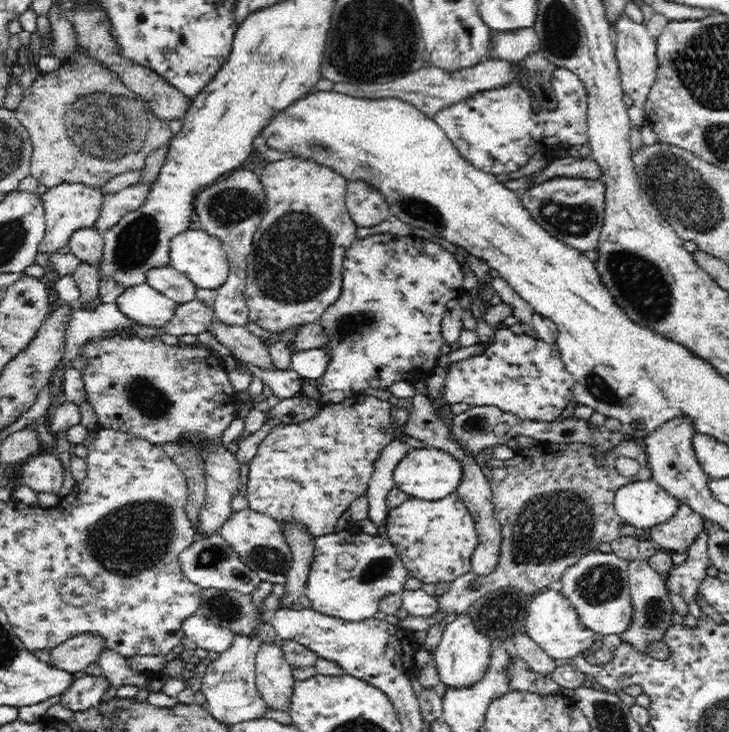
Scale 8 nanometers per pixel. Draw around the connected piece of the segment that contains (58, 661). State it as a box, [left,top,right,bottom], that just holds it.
[50,636,106,673]

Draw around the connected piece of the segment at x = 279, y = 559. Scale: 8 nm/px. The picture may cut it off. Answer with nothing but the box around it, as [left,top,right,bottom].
[218,507,293,585]

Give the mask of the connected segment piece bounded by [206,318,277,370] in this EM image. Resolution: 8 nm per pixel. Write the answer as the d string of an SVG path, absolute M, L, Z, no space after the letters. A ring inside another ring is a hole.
M214 318L206 331L212 332L218 342L228 347L234 359L250 362L264 370L277 370L266 345L246 327L230 326Z

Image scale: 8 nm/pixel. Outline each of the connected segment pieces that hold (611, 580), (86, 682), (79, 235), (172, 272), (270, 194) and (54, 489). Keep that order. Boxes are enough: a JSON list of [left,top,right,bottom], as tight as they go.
[[560,551,633,635],[59,675,108,712],[67,228,104,268],[143,265,197,305],[245,157,357,333],[20,451,64,494]]

